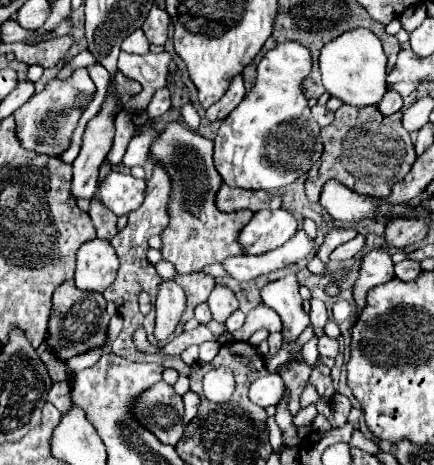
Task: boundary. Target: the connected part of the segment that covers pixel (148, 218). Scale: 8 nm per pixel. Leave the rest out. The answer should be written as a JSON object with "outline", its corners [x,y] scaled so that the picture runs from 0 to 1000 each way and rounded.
{"outline":[[[359,353],[355,361],[355,374],[350,383],[336,391],[341,396],[341,426],[332,430],[332,439],[300,456],[295,460],[295,482],[286,495],[276,495],[263,512],[258,512],[258,529],[267,533],[267,546],[276,555],[276,576],[272,576],[272,594],[263,602],[258,615],[244,619],[240,628],[240,641],[249,649],[263,649],[267,662],[272,662],[272,675],[281,680],[286,688],[286,705],[276,714],[276,723],[258,735],[258,757],[300,774],[300,778],[364,778],[364,783],[378,783],[382,791],[406,791],[415,804],[424,809],[438,809],[438,787],[419,778],[415,766],[359,766],[359,770],[323,770],[323,757],[309,748],[309,735],[304,735],[304,714],[313,701],[327,701],[341,710],[341,723],[350,731],[350,705],[355,705],[355,671],[346,671],[341,680],[327,680],[318,671],[318,645],[313,637],[336,624],[346,632],[346,641],[359,637],[364,628],[364,611],[373,606],[373,598],[364,594],[355,568],[341,563],[336,555],[336,542],[341,542],[341,516],[346,508],[355,503],[373,503],[373,495],[387,486],[387,473],[392,473],[392,460],[387,460],[387,439],[392,439],[392,422],[396,422],[396,383],[387,374],[387,361],[378,361],[378,353]]]}

